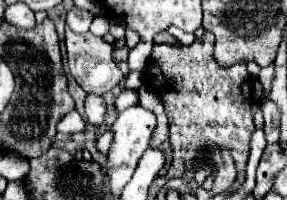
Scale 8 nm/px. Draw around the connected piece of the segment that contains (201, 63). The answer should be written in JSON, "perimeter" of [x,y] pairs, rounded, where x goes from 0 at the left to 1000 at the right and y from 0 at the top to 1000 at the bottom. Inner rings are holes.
{"perimeter":[[[711,160],[711,180],[697,200],[679,200],[666,230],[613,240],[613,230],[544,220],[530,240],[502,390],[509,390],[509,410],[530,400],[530,420],[571,400],[585,420],[585,440],[627,450],[627,480],[557,480],[557,500],[571,520],[571,560],[585,580],[585,620],[592,620],[592,720],[599,720],[599,780],[606,780],[592,860],[578,870],[585,900],[641,880],[648,850],[697,840],[704,810],[739,820],[739,800],[725,790],[725,760],[746,740],[801,750],[815,820],[822,820],[822,800],[850,800],[857,730],[864,730],[864,770],[871,770],[864,690],[878,690],[878,660],[885,660],[885,610],[878,610],[878,560],[871,560],[878,550],[878,380],[857,350],[857,310],[829,310],[801,340],[774,340],[753,320],[746,180],[732,160]]]}

